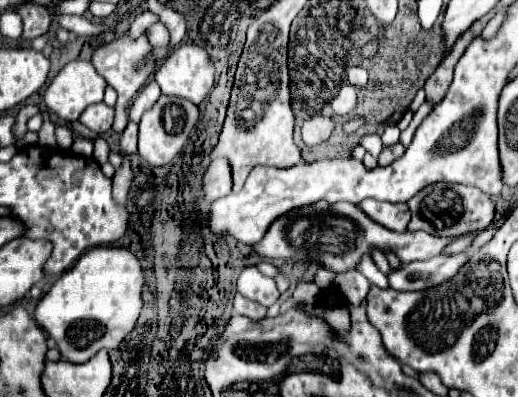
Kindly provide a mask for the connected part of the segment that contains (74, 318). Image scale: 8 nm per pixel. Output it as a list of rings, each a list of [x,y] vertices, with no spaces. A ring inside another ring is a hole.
[[[96,246],[66,270],[36,306],[36,322],[56,340],[64,360],[86,362],[98,350],[118,348],[136,328],[144,300],[144,270],[138,256],[124,246]]]

